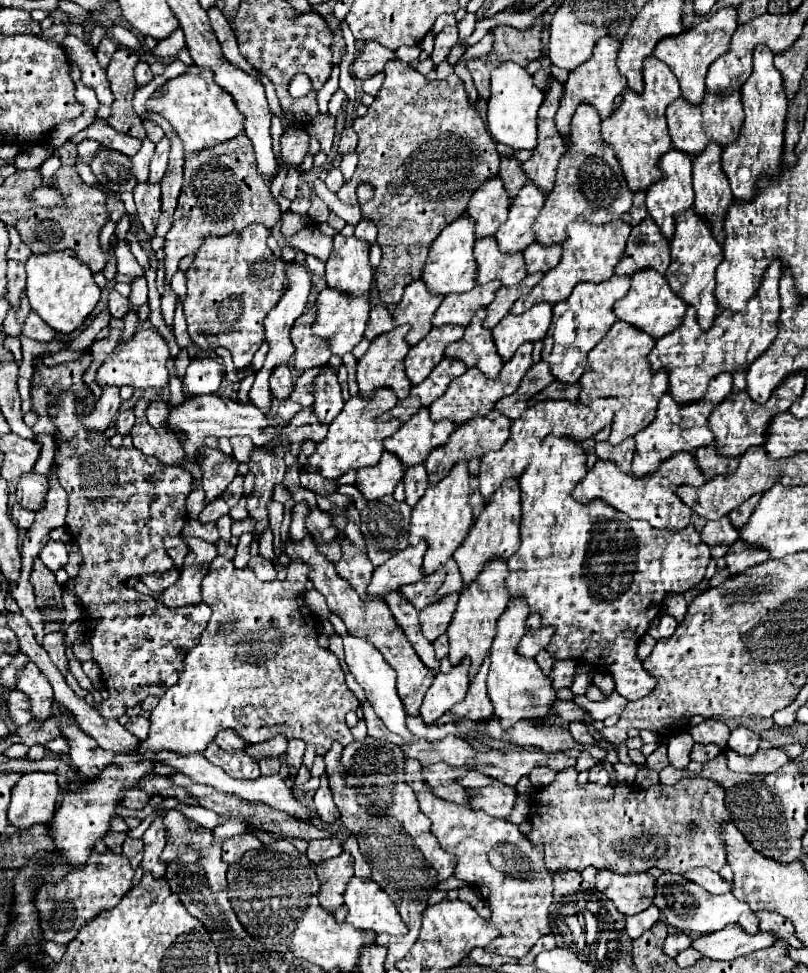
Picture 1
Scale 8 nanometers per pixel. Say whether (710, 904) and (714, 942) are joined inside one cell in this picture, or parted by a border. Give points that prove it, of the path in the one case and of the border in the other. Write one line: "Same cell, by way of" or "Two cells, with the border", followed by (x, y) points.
Two cells, with the border (702, 934), (720, 931), (723, 927), (730, 924), (740, 924), (740, 928), (743, 928), (744, 932), (752, 934), (758, 933), (760, 929)

